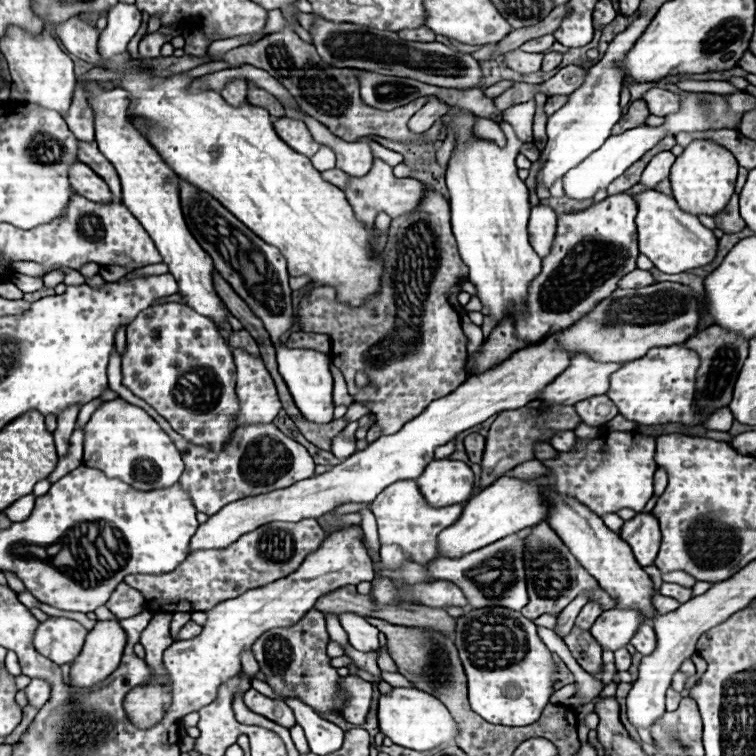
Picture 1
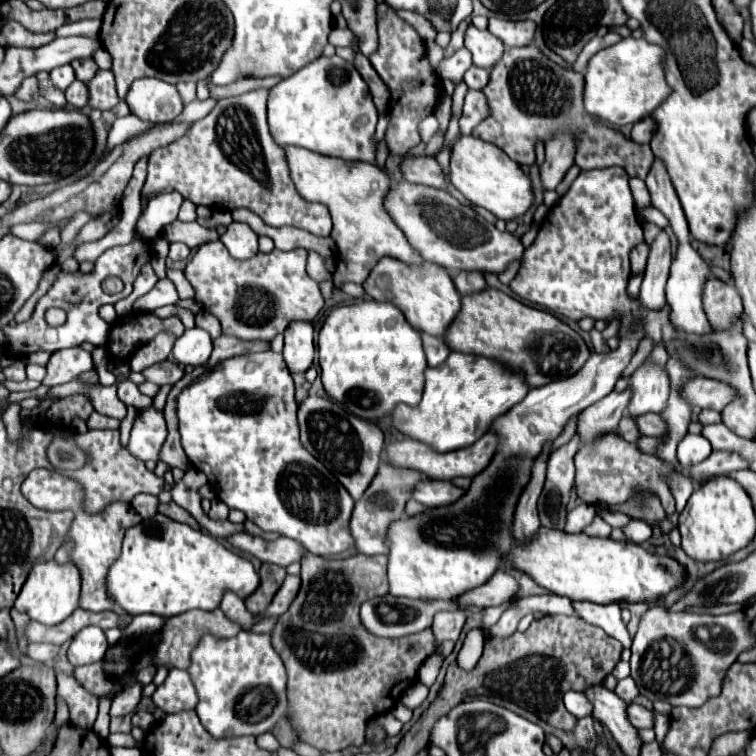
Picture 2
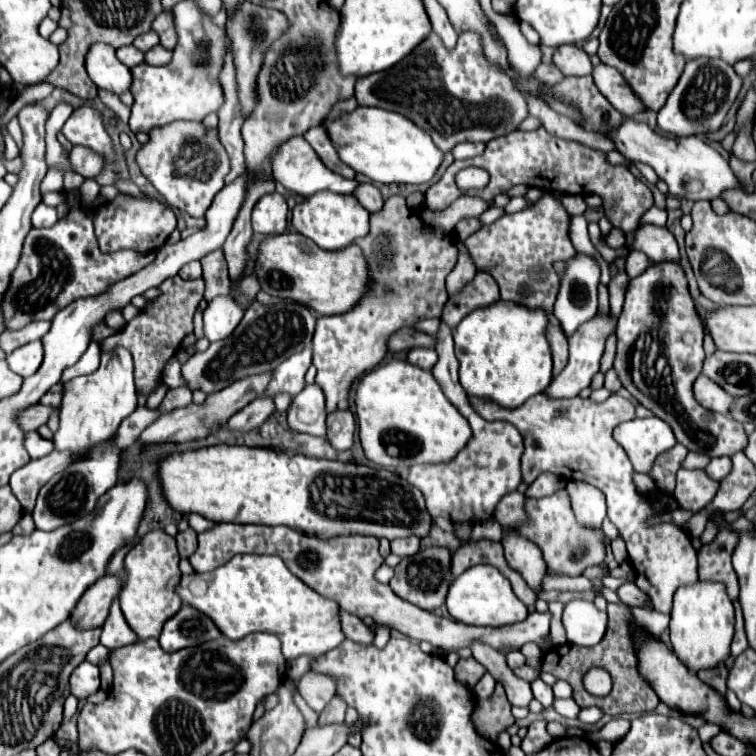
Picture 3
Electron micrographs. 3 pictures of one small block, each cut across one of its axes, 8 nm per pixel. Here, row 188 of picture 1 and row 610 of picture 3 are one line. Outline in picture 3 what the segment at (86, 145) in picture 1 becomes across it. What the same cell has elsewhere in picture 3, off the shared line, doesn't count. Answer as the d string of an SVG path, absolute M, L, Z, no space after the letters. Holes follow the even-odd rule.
M114 600L114 604L110 608L110 614L108 614L108 618L102 626L100 644L114 650L114 648L122 648L122 646L128 646L128 644L136 644L136 642L138 642L136 634L132 634L132 628L128 626L128 622L124 622L118 600Z

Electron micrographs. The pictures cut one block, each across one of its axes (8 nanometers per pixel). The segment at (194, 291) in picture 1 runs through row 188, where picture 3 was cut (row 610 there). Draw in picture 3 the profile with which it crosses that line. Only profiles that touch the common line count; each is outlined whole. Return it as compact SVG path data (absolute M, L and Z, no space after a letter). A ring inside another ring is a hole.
M152 530L146 536L142 536L142 540L136 546L132 546L124 562L126 582L120 592L120 606L126 616L126 622L138 634L140 640L158 638L164 622L172 618L182 606L182 600L176 594L176 584L182 576L178 568L180 556L176 550L176 540L168 536L164 530Z

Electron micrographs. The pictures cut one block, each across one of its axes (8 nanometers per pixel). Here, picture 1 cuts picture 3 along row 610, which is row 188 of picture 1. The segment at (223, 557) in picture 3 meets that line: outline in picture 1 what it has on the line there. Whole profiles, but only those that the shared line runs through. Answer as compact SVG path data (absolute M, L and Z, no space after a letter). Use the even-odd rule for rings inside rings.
M374 158L372 170L364 178L352 178L348 188L344 190L348 202L354 208L354 214L358 220L362 220L366 226L374 226L374 218L378 212L386 212L388 216L402 216L418 210L418 204L422 202L426 194L426 184L416 180L416 178L394 178L392 166L384 164L384 160Z

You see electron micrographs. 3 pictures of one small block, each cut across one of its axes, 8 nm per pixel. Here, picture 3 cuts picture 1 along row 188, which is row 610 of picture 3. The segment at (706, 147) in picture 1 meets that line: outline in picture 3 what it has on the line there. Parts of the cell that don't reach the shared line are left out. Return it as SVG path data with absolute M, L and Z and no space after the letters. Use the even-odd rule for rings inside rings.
M694 582L692 586L682 586L674 594L674 608L670 614L670 642L678 660L692 672L716 668L730 656L730 642L734 634L734 606L726 594L726 586L720 582Z

